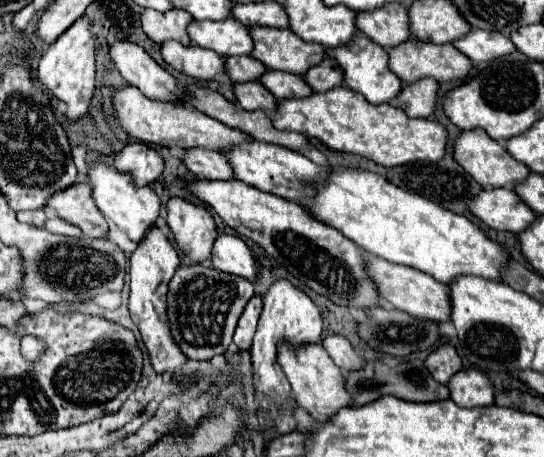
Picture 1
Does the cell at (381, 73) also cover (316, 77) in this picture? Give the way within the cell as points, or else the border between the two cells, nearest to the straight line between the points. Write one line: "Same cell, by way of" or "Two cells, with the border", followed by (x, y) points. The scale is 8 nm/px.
Two cells, with the border (327, 56), (333, 57), (339, 63), (339, 66), (343, 68), (344, 85)

